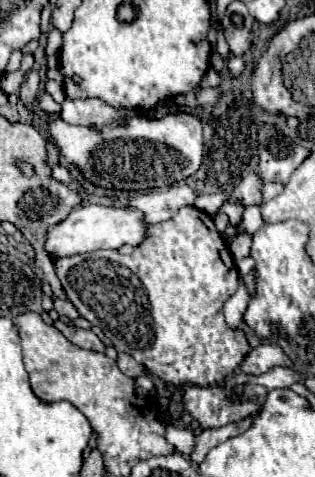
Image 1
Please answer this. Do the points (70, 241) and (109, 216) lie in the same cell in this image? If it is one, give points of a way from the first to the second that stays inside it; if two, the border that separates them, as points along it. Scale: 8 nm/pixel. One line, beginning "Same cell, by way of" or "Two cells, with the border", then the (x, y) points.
Same cell, by way of (90, 231)

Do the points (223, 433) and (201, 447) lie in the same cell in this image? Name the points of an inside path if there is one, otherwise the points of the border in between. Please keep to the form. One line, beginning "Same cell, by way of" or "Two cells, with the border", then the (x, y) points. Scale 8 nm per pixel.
Same cell, by way of (213, 440)

